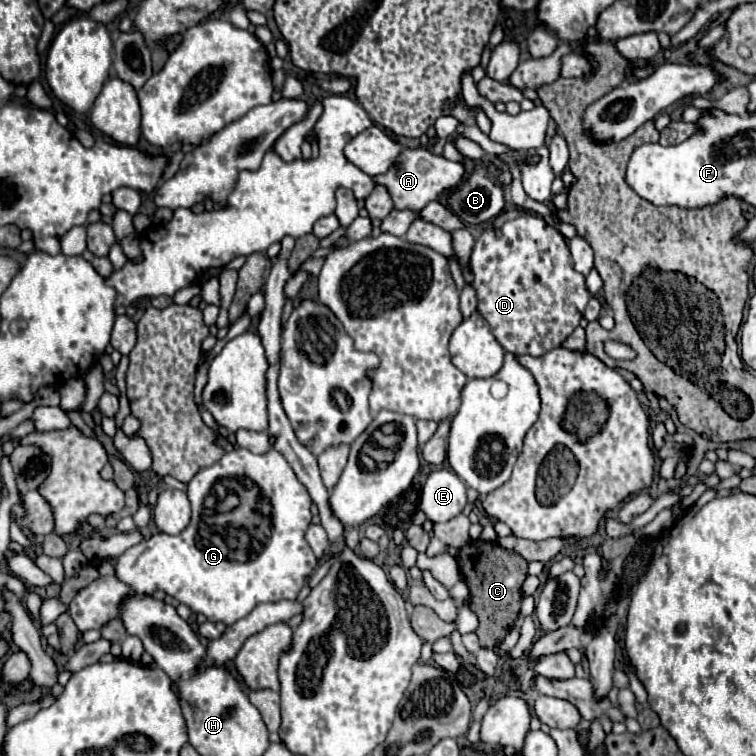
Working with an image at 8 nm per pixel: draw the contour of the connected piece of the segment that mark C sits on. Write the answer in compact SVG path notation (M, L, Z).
M480 539L466 543L458 551L458 563L460 573L470 589L470 607L480 617L480 627L476 631L480 645L494 649L504 641L506 633L514 627L520 615L520 585L528 575L528 563L518 553Z

